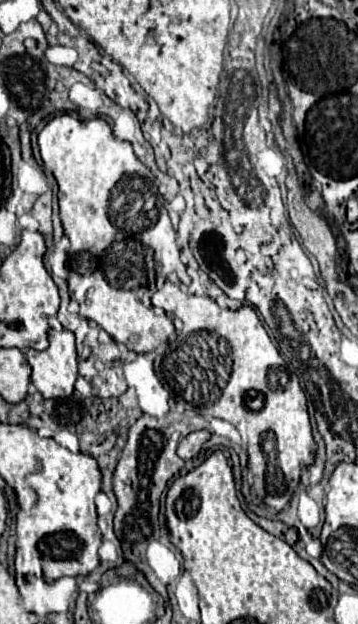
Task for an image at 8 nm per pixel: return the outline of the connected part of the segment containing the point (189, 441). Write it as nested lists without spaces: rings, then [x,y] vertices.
[[[199,430],[199,432],[191,432],[191,434],[187,434],[181,442],[179,442],[179,450],[177,450],[177,454],[183,458],[183,460],[191,460],[193,456],[197,456],[199,454],[199,450],[201,450],[201,446],[209,440],[209,432],[207,430]]]

